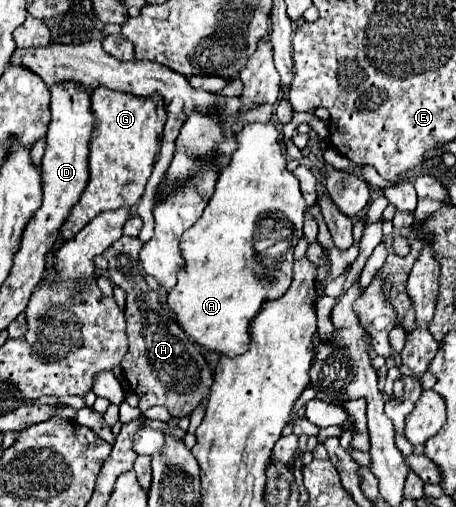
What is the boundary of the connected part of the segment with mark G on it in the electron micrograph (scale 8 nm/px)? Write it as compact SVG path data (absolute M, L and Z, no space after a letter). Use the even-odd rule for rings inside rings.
M103 87L93 91L91 111L95 115L95 125L89 137L89 183L61 227L61 237L65 241L73 239L99 213L131 207L143 195L159 157L163 125L167 119L165 105L155 103L155 99L155 95L151 99L141 99L137 95L109 91Z

